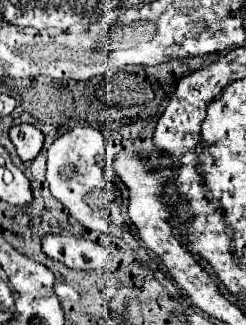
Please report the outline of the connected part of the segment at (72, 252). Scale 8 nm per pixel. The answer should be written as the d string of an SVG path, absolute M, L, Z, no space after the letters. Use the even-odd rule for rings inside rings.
M46 234L42 238L42 248L44 254L48 254L52 260L58 260L76 270L104 268L110 256L108 248L72 234Z

